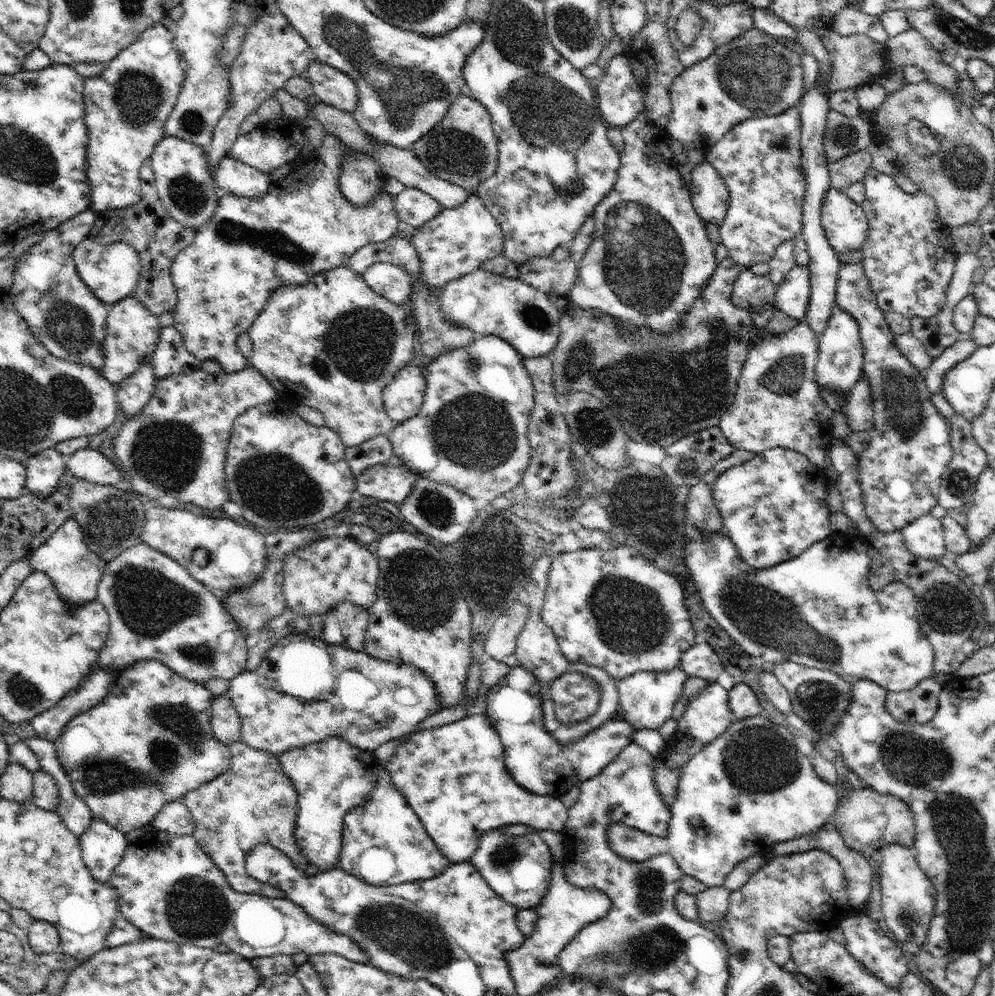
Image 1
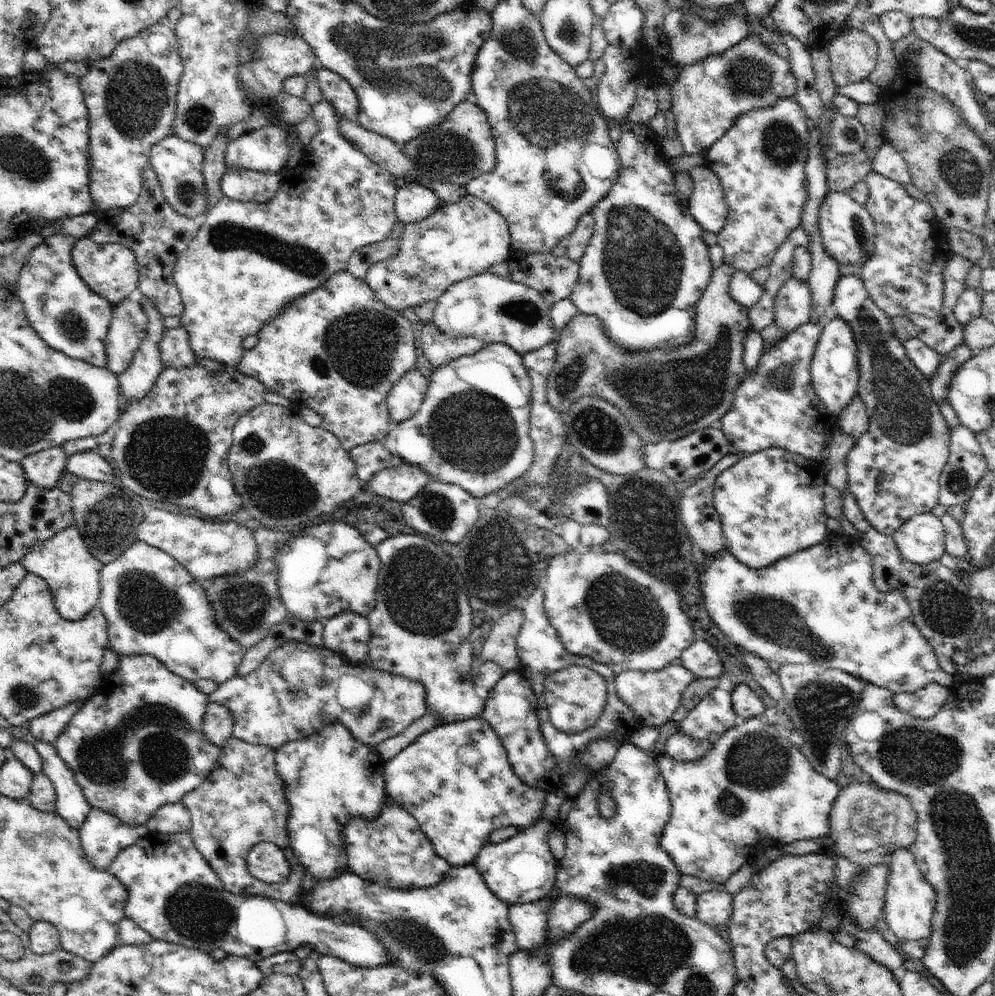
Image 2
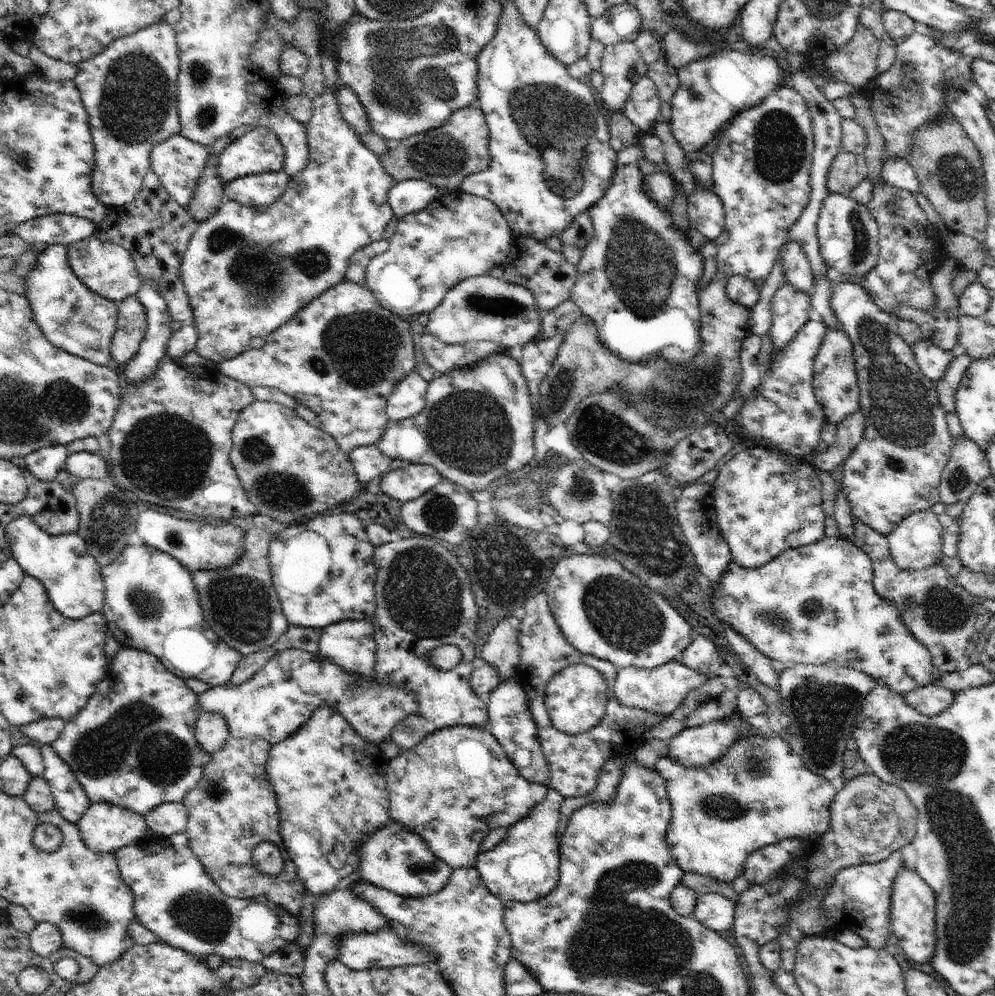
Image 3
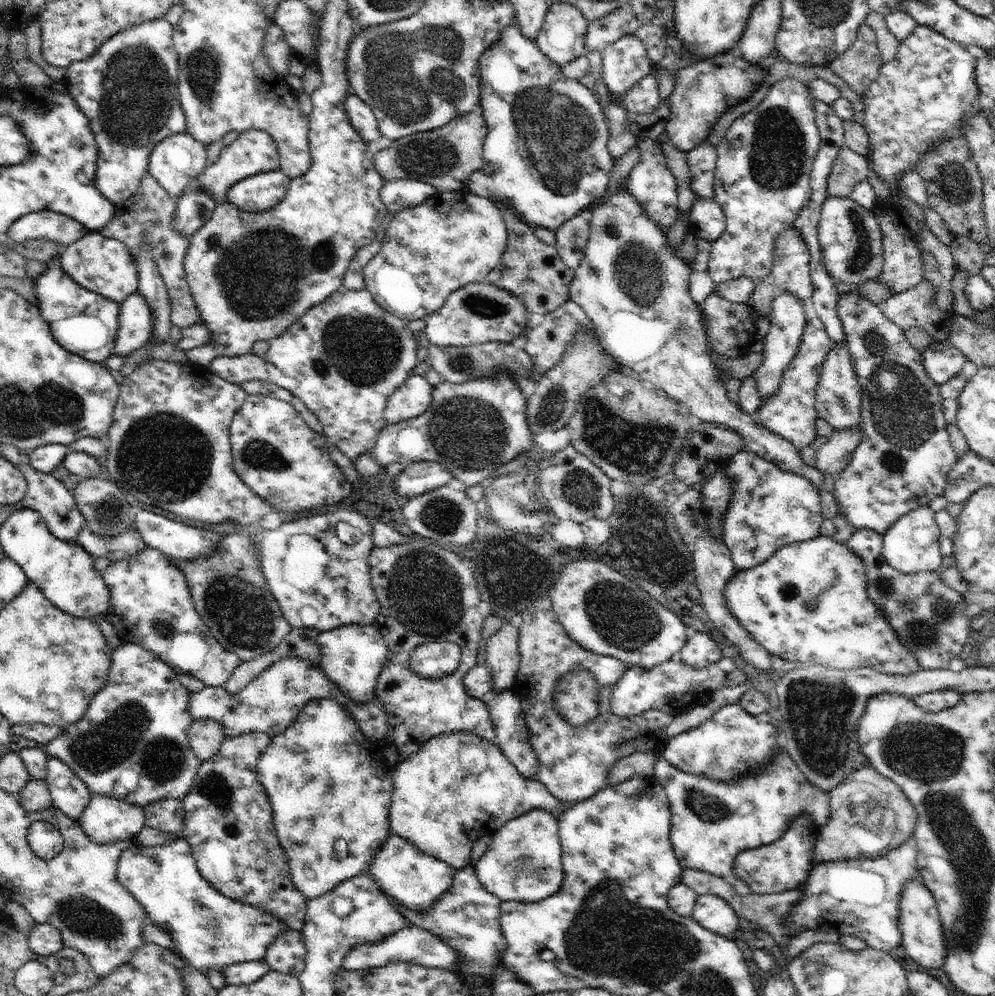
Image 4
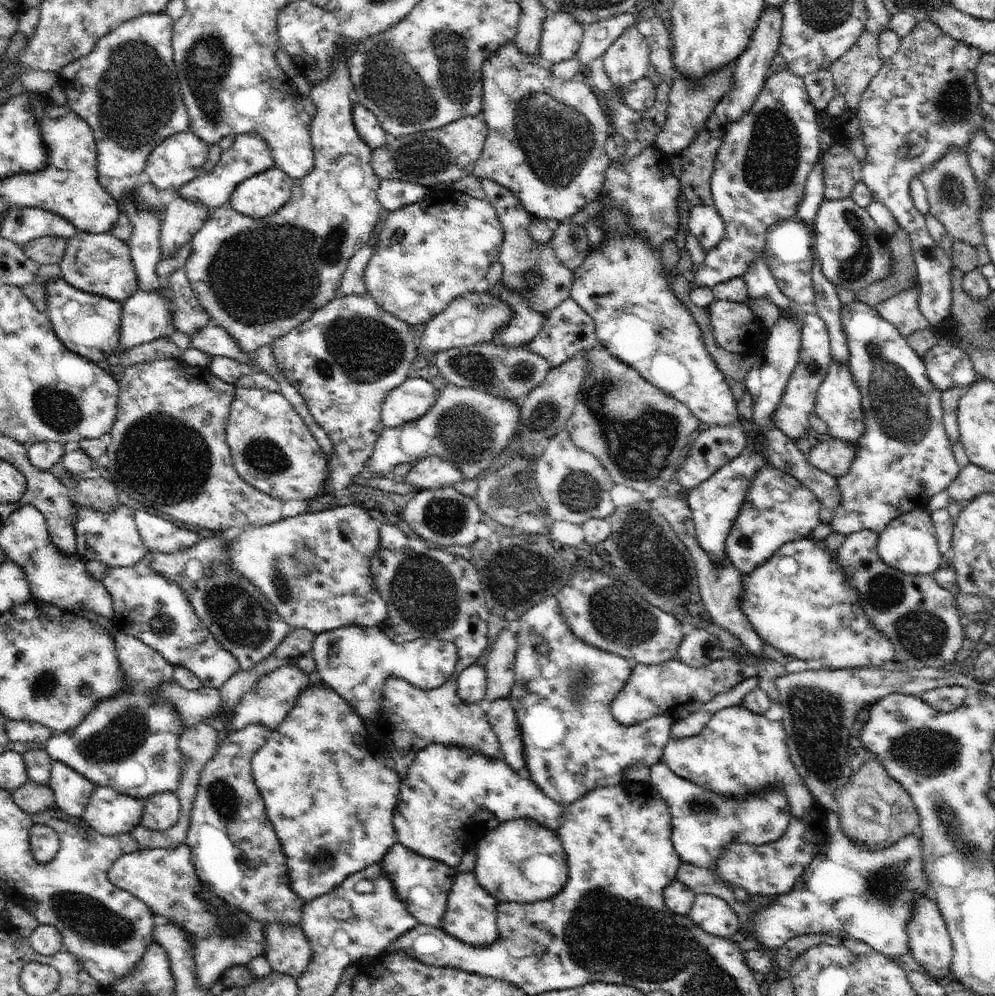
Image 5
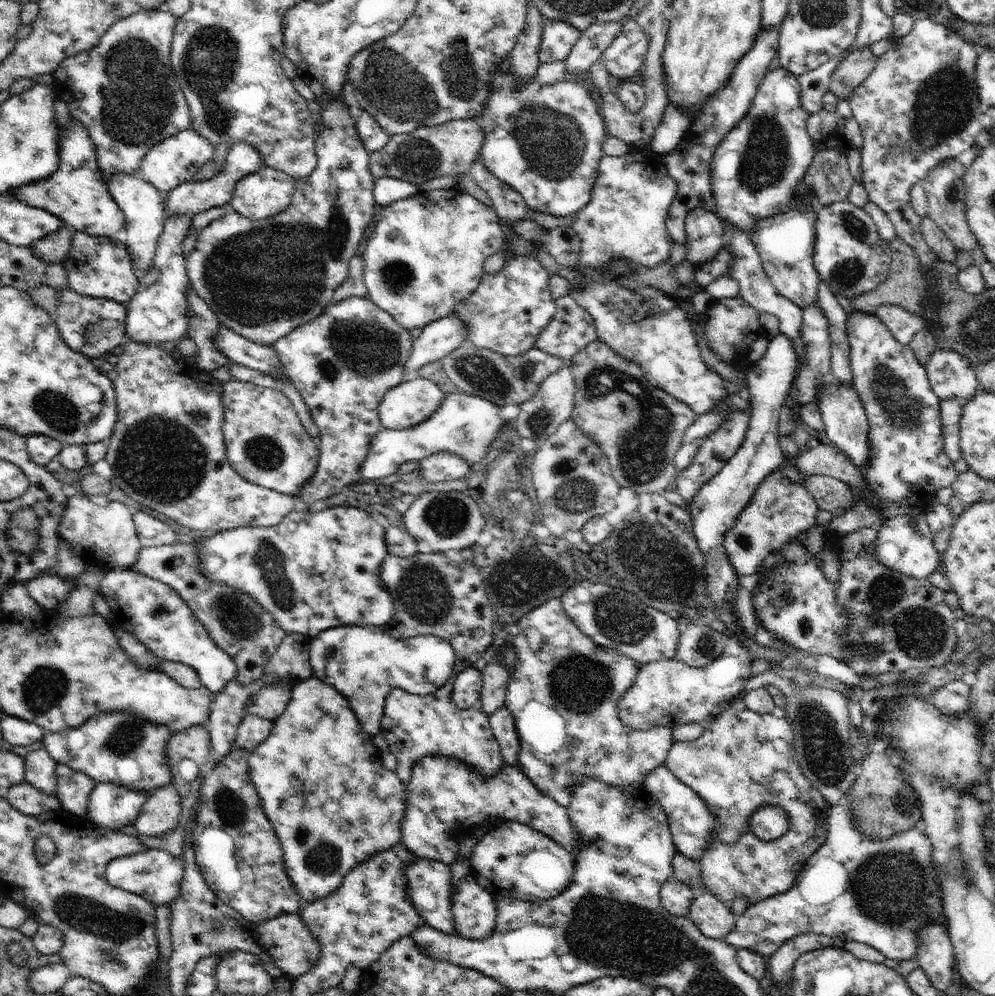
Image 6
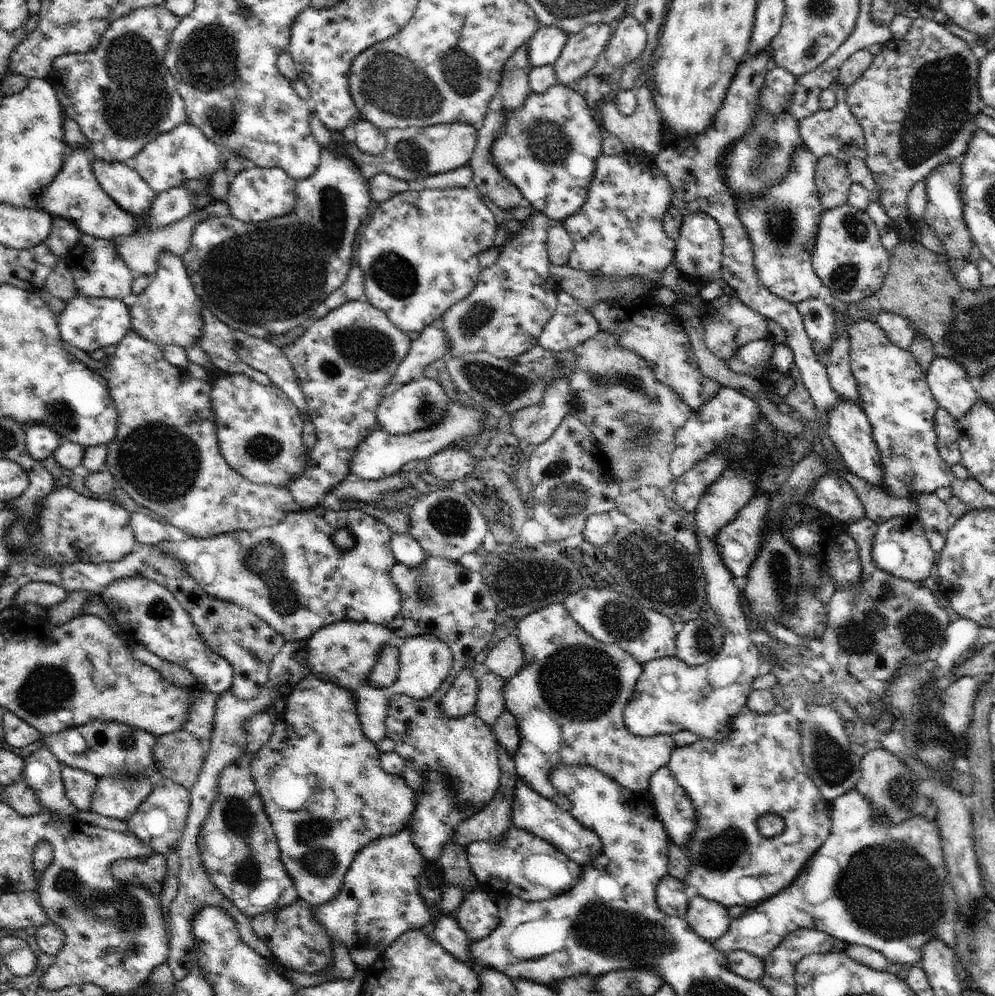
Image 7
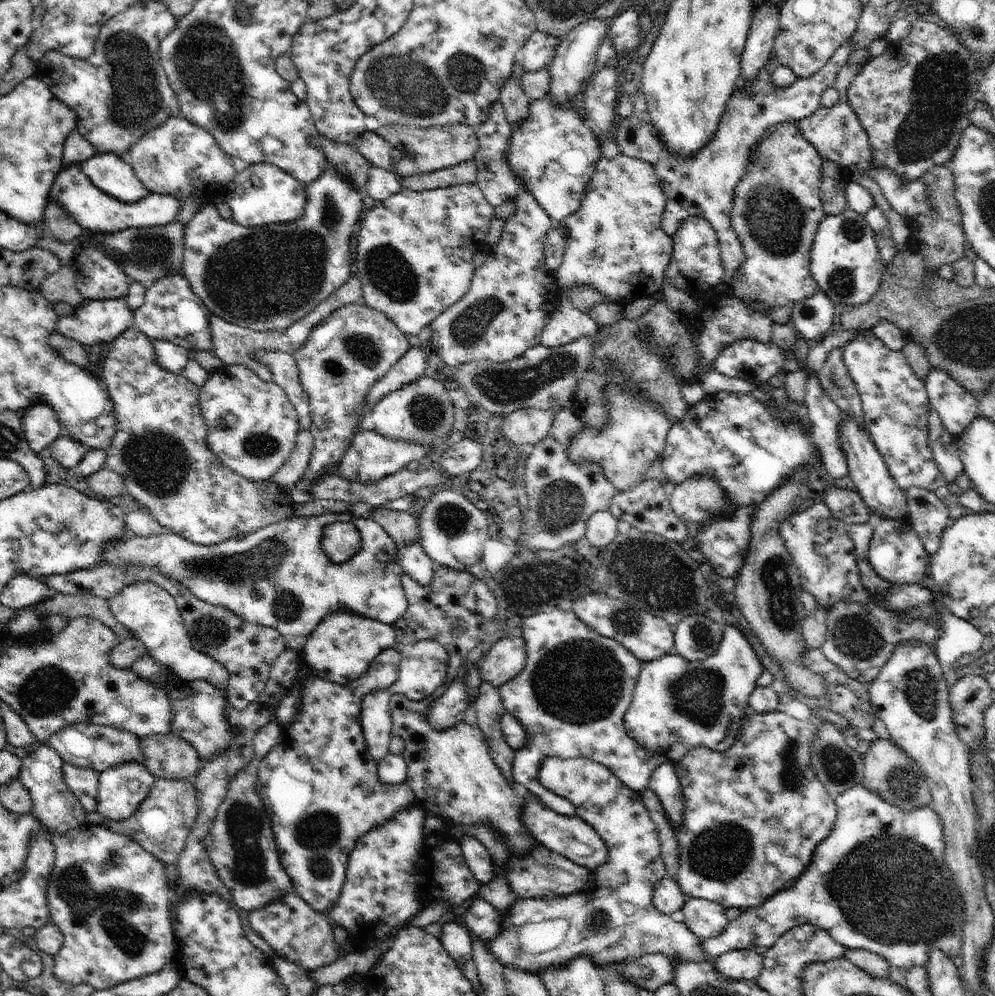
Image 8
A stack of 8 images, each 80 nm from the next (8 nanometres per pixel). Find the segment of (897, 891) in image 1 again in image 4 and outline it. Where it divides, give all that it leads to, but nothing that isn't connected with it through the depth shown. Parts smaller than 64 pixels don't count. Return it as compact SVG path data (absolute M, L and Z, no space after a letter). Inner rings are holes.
M918 879L904 883L899 900L899 929L906 954L924 968L939 969L945 959L945 942L937 902L930 889Z

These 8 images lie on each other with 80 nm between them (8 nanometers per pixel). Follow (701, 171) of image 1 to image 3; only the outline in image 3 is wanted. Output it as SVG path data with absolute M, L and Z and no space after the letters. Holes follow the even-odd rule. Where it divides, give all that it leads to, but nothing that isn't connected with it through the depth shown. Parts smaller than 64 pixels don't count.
M713 189L696 190L687 198L689 229L696 228L709 241L720 236L725 224L725 210L718 193Z

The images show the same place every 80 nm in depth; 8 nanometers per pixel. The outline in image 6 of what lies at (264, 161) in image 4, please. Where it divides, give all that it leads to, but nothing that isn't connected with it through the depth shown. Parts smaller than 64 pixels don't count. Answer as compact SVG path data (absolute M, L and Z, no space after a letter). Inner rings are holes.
M244 141L232 145L224 160L226 160L227 165L220 167L212 178L203 181L188 181L171 190L166 202L168 212L165 215L167 214L167 217L175 214L192 213L195 215L203 213L212 207L227 207L231 201L236 183L241 181L243 177L258 172L262 167L266 167L257 148L253 147L253 144L245 143Z

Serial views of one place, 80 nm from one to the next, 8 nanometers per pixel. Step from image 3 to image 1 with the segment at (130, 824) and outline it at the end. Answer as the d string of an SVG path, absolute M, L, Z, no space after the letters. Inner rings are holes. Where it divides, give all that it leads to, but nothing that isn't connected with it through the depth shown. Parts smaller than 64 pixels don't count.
M93 818L88 830L79 837L79 844L90 874L98 882L109 882L130 841L124 832Z

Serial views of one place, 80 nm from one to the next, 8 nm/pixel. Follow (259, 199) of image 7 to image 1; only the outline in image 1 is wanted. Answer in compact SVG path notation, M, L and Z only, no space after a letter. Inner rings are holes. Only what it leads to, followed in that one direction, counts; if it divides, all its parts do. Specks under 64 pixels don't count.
M228 155L224 156L222 162L216 166L213 178L228 194L252 200L262 198L273 183L270 175L263 174L260 170L234 160Z

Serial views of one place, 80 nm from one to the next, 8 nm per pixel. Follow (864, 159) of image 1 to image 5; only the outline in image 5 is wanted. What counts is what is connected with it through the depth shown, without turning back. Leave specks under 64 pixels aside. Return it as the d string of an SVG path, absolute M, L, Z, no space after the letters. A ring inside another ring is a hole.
M836 144L826 155L820 154L819 160L823 160L825 166L825 200L845 199L851 196L852 189L861 180L862 162L854 156L852 149L845 144Z

